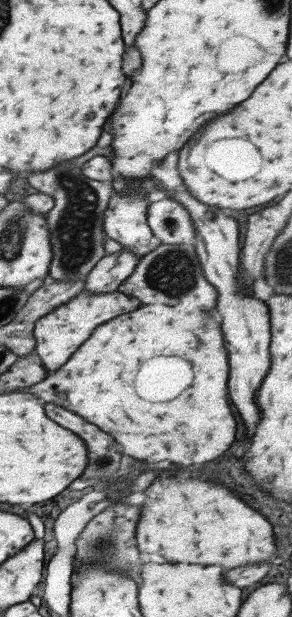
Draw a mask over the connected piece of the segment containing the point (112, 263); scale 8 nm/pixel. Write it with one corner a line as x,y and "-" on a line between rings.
127,247
113,254
105,255
89,272
83,292
109,294
118,291
119,286
135,271
140,258

